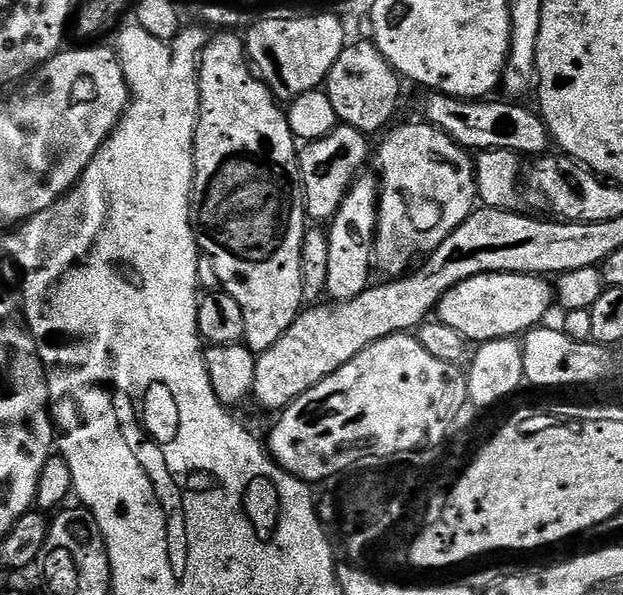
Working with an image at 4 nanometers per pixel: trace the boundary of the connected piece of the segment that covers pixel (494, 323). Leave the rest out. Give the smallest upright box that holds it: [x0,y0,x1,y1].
[437,273,553,343]

